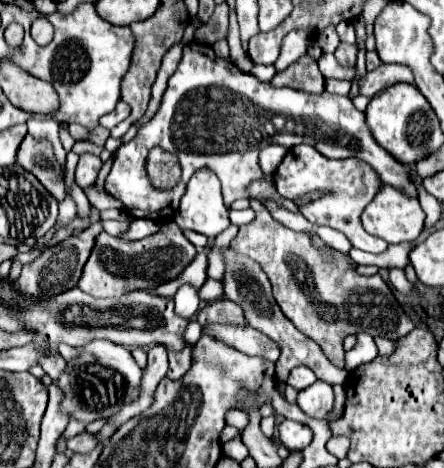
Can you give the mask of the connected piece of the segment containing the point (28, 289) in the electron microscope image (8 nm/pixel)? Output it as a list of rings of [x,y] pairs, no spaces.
[[[94,221],[88,229],[84,229],[80,235],[72,235],[68,237],[66,241],[54,245],[54,247],[48,247],[40,259],[36,259],[34,263],[30,265],[24,265],[22,267],[22,273],[20,277],[16,279],[16,287],[20,289],[20,293],[26,293],[26,295],[32,295],[32,297],[50,297],[50,295],[56,295],[56,293],[62,293],[66,289],[72,289],[80,275],[82,275],[82,267],[84,263],[88,261],[90,257],[90,251],[96,243],[96,235],[102,231],[102,223],[100,221]]]

